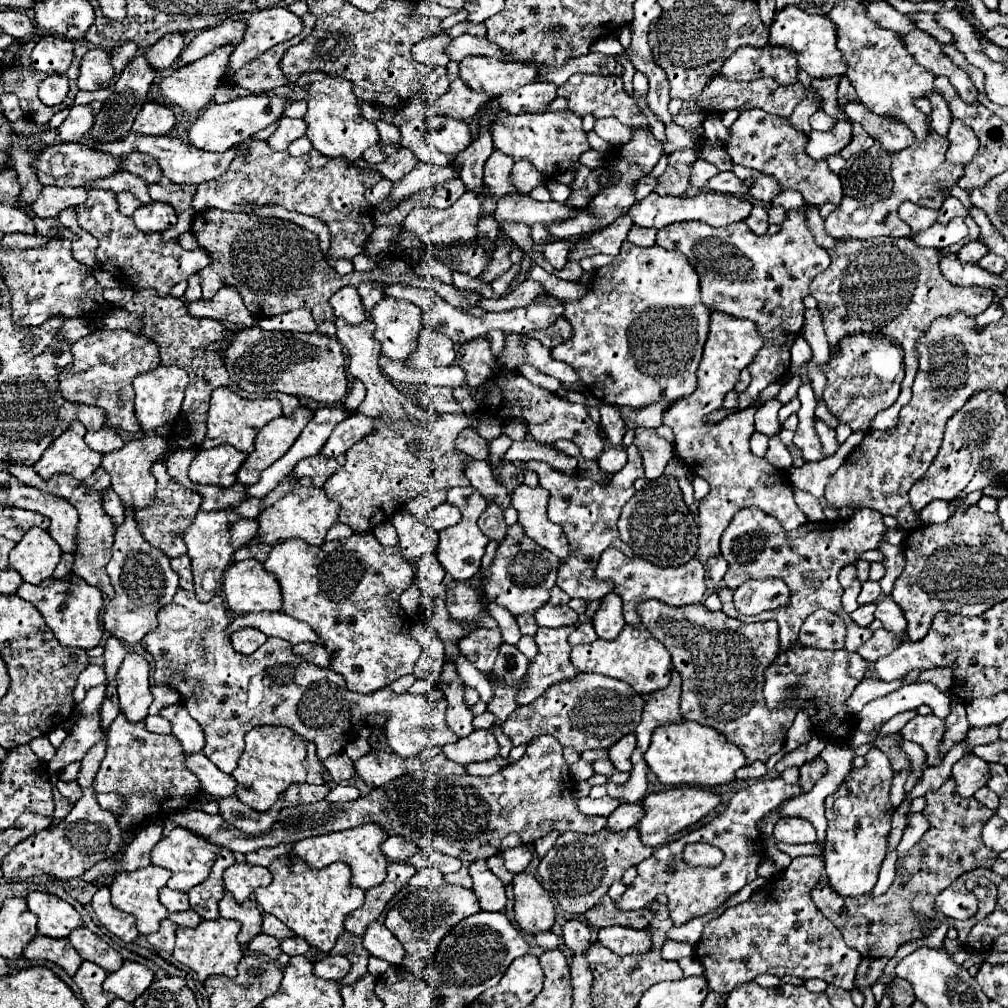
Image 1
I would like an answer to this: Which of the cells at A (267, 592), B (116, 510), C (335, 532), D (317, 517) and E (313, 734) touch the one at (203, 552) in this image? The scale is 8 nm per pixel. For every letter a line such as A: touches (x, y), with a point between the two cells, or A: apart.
A: touches (223, 575)
B: apart
C: apart
D: touches (256, 526)
E: touches (203, 601)

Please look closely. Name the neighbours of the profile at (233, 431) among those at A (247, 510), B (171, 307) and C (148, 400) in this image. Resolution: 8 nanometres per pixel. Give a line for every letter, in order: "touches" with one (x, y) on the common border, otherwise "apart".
A: apart
B: touches (208, 409)
C: apart

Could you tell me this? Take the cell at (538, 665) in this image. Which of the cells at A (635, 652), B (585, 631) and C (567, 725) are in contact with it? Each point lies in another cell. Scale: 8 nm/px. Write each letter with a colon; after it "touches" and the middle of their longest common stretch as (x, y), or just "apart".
A: touches (572, 662)
B: touches (569, 635)
C: touches (549, 687)

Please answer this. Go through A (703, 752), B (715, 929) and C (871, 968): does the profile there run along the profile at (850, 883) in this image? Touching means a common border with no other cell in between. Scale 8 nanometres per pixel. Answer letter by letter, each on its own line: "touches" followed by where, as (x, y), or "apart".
A: apart
B: touches (823, 861)
C: apart

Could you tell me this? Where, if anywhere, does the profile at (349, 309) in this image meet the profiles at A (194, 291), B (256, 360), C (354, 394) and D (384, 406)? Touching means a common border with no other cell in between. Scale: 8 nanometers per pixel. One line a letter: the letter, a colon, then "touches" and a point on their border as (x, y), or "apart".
A: apart
B: apart
C: apart
D: touches (349, 323)

